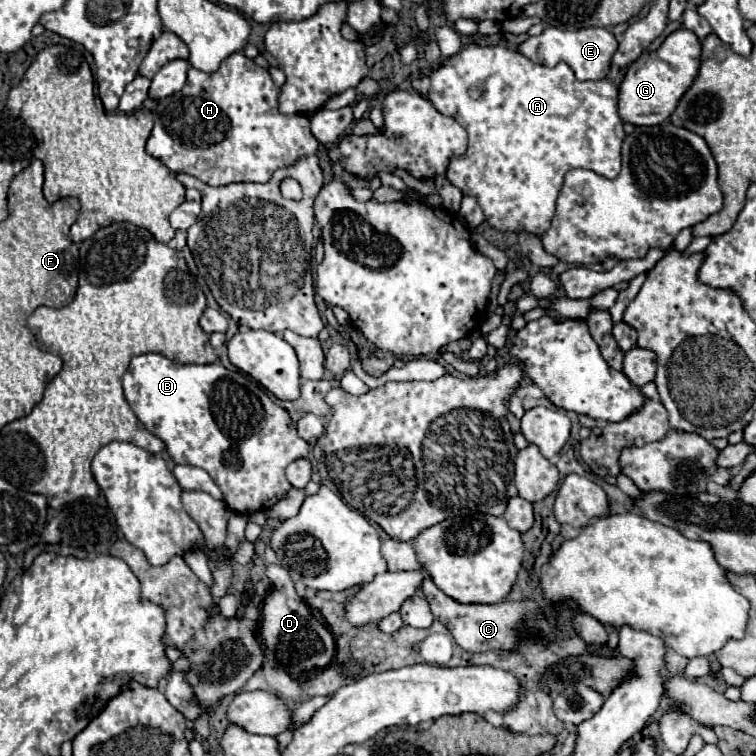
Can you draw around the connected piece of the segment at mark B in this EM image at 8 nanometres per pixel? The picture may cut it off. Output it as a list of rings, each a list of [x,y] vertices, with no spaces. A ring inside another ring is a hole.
[[[145,353],[145,355],[137,355],[131,359],[129,363],[129,369],[127,373],[123,375],[123,391],[125,391],[125,399],[129,403],[129,407],[133,409],[133,413],[137,415],[137,419],[145,425],[147,431],[151,431],[153,435],[157,435],[165,445],[167,445],[167,451],[169,455],[173,457],[175,463],[189,463],[189,465],[197,465],[201,469],[205,469],[211,479],[219,485],[219,489],[223,491],[225,495],[225,503],[231,511],[235,513],[241,513],[241,515],[251,515],[255,511],[265,511],[269,509],[271,505],[275,505],[279,499],[283,499],[287,495],[287,491],[291,489],[291,485],[287,483],[285,479],[285,467],[289,463],[293,463],[295,459],[301,459],[301,457],[309,457],[309,445],[295,433],[293,425],[291,425],[291,419],[289,419],[289,413],[287,413],[287,421],[285,421],[285,409],[275,405],[267,391],[253,379],[249,377],[247,373],[241,373],[241,371],[229,371],[225,369],[221,363],[211,363],[211,365],[179,365],[177,361],[171,361],[159,353]]]

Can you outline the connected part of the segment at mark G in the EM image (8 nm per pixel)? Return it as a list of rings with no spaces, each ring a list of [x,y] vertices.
[[[687,29],[673,31],[653,53],[643,53],[627,67],[619,85],[619,115],[631,125],[659,125],[671,117],[681,95],[691,87],[701,63],[701,41]]]

